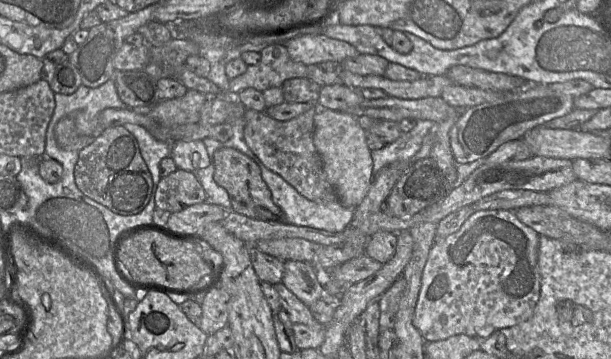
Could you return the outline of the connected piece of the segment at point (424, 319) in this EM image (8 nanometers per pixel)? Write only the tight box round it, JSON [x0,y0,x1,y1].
[413,210,540,343]

